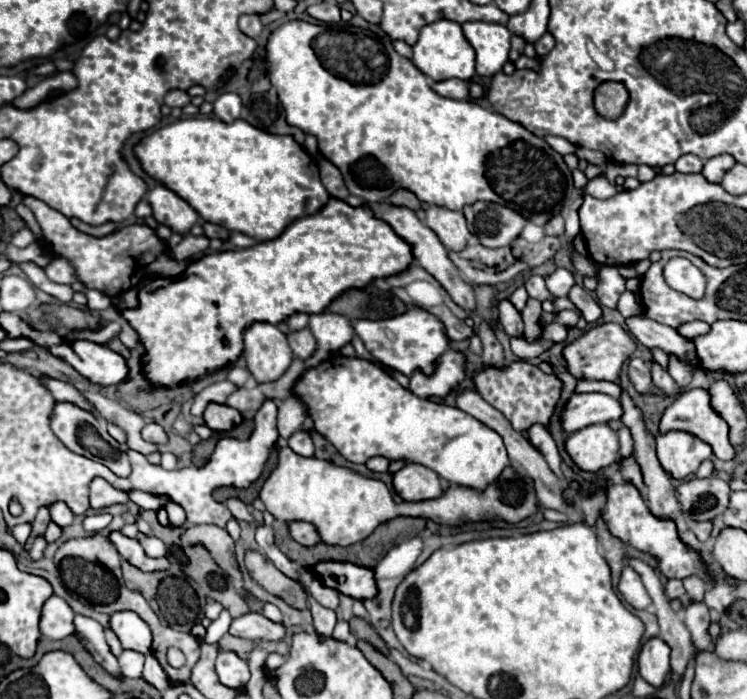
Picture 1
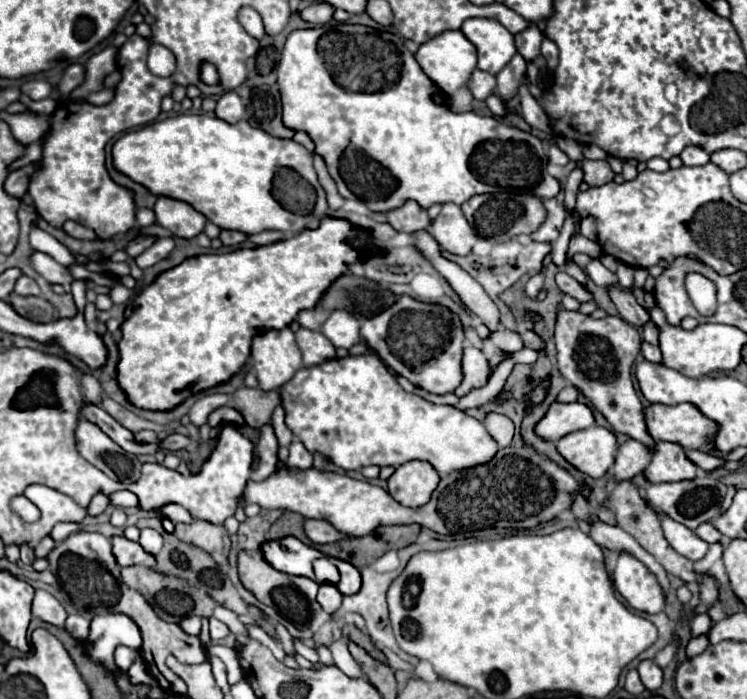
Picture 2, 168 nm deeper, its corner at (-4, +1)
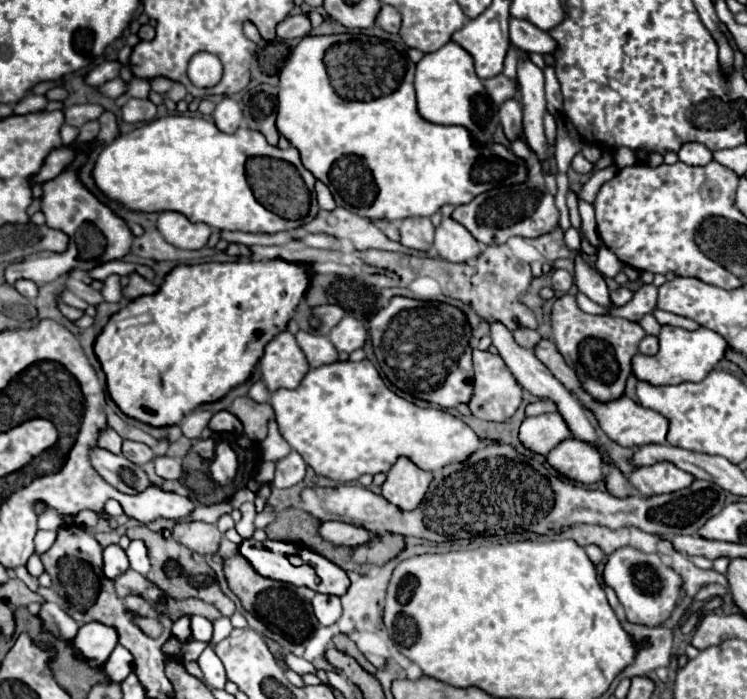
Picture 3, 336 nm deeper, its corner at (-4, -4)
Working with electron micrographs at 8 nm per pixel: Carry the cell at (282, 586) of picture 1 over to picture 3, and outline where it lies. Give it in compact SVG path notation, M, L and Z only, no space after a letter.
M242 555L226 559L224 561L224 573L226 573L230 589L238 595L244 609L250 611L252 615L256 615L258 619L262 619L272 631L282 633L288 641L294 641L294 643L302 643L312 635L312 631L314 631L312 609L310 609L310 605L306 605L304 599L300 599L296 595L292 585L262 577L260 573L254 571L254 567Z

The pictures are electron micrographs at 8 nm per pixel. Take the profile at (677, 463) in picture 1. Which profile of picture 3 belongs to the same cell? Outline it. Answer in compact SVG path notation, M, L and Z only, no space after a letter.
M666 461L650 465L650 467L634 469L630 479L632 479L632 485L636 487L636 491L644 497L660 495L660 493L674 493L674 491L688 487L694 481L694 477L690 473L678 469L676 465L670 465Z

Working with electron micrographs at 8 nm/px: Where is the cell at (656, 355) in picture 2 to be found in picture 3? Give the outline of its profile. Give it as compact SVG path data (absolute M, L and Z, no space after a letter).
M644 337L642 341L640 341L640 345L638 345L638 351L642 353L642 355L654 355L656 351L658 351L658 339L656 337Z

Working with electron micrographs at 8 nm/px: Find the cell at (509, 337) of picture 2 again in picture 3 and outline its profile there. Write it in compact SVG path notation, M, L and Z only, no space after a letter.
M516 329L514 333L514 341L518 341L518 345L526 347L526 349L534 349L534 345L542 339L538 331L532 331L532 329Z

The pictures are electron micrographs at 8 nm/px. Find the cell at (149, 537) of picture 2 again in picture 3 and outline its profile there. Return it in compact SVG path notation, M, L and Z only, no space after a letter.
M132 541L130 547L126 549L126 555L130 559L130 569L138 571L140 575L148 575L150 571L150 557L148 557L148 549L144 541Z

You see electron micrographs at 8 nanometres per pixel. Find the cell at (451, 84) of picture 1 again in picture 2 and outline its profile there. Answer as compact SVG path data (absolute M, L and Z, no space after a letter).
M476 70L470 78L470 90L476 100L486 100L488 96L494 94L496 88L496 76L488 74L484 70Z

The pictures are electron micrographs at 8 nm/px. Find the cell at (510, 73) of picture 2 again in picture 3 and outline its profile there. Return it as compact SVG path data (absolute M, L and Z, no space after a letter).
M506 99L498 107L498 117L500 117L500 123L504 127L504 133L506 133L506 137L510 141L522 135L522 131L520 131L520 125L522 125L522 109L520 109L520 105L518 105L516 99Z

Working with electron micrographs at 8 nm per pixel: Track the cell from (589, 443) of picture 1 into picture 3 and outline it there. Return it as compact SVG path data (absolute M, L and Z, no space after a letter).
M566 439L560 445L556 445L548 453L548 463L558 469L562 475L580 481L584 485L592 485L604 479L604 459L596 445L590 445L588 441L580 439Z

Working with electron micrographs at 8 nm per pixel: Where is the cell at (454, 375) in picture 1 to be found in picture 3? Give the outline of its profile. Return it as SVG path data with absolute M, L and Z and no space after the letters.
M474 349L472 355L474 361L474 397L468 401L468 407L472 415L486 419L486 421L504 421L514 415L514 411L520 407L522 401L522 389L518 387L518 381L506 369L506 363L500 355L492 355L488 351Z

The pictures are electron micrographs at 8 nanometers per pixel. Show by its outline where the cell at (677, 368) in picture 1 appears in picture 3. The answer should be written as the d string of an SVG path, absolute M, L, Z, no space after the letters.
M662 325L662 331L658 335L660 349L654 357L636 355L632 359L632 371L640 381L648 381L652 385L676 385L682 381L702 381L724 357L728 351L726 339L706 327L700 327L696 331L686 331L672 325Z

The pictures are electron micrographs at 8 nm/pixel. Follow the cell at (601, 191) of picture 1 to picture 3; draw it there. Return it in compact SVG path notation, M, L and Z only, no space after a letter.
M578 153L578 155L572 159L572 169L586 175L586 173L592 173L592 171L594 171L594 163L590 163L588 159L582 157L582 153Z

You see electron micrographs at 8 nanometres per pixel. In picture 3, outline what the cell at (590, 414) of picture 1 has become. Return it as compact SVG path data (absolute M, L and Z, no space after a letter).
M560 413L526 417L520 427L520 441L524 443L524 447L540 455L548 455L558 443L568 437L572 437L572 433Z

